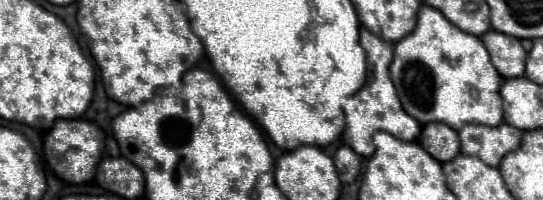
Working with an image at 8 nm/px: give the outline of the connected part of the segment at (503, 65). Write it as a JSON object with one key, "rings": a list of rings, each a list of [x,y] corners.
{"rings":[[[491,29],[481,37],[481,41],[487,47],[491,63],[501,73],[501,77],[509,79],[509,77],[521,77],[525,73],[527,53],[519,39]]]}

